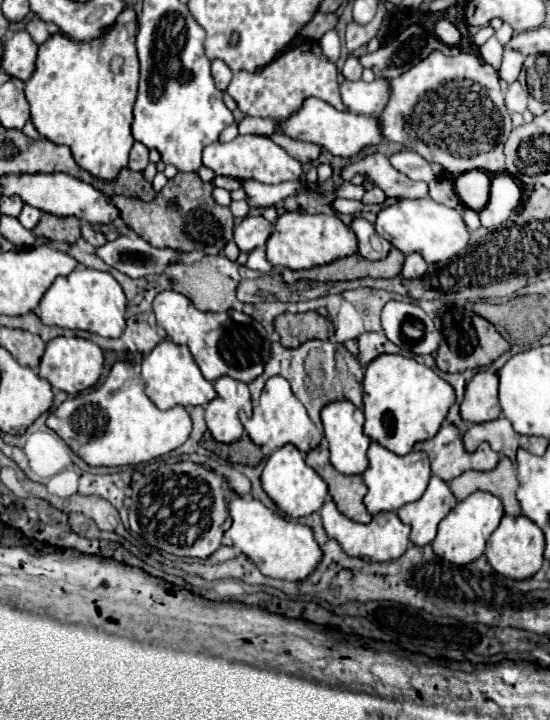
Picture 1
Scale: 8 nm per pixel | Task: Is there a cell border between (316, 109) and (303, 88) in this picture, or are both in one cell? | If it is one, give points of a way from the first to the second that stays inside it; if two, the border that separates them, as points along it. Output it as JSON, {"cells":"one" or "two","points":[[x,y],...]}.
{"cells":"two","points":[[280,121],[286,120],[295,112],[298,112],[303,102],[309,98],[324,100],[337,110],[346,109]]}

